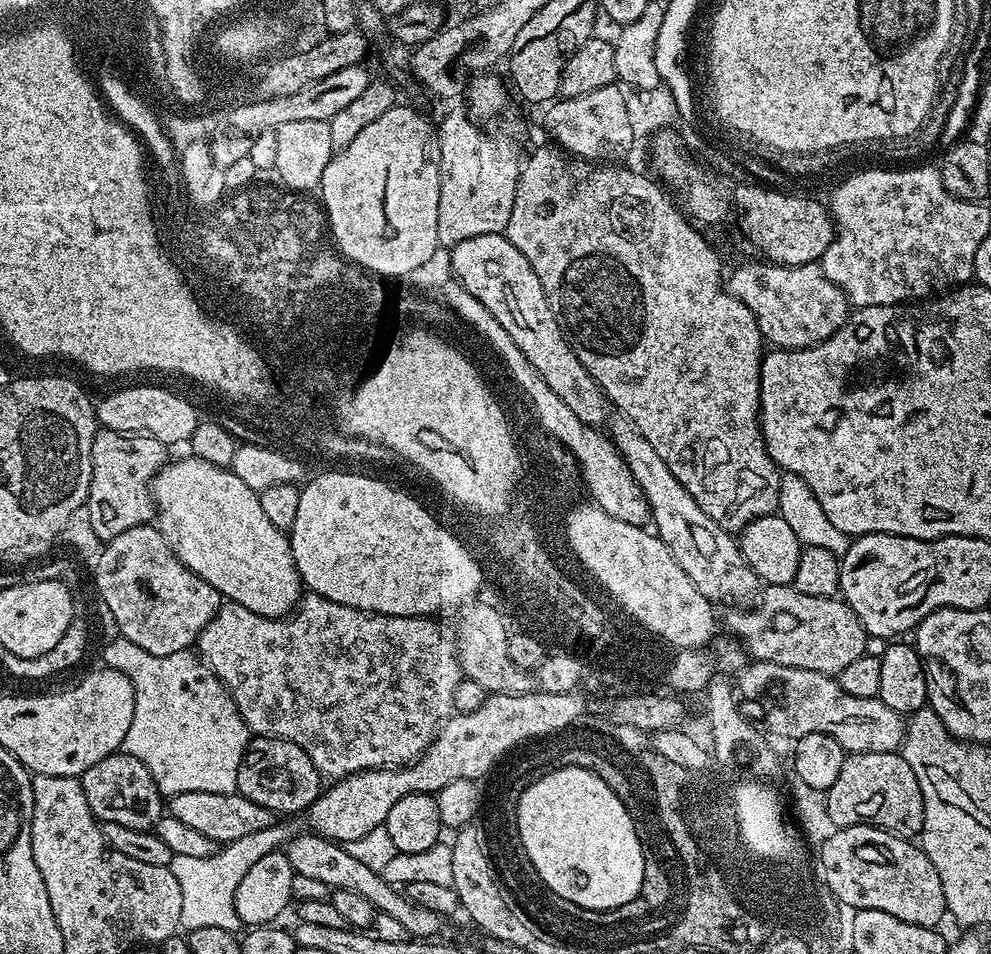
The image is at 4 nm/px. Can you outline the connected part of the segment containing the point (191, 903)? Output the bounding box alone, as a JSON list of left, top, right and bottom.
[170,818,306,934]

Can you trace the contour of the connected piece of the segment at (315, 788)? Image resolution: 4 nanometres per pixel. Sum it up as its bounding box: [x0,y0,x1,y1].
[236,736,322,814]

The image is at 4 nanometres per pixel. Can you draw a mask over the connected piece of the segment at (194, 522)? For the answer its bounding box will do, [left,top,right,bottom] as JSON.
[152,454,302,618]

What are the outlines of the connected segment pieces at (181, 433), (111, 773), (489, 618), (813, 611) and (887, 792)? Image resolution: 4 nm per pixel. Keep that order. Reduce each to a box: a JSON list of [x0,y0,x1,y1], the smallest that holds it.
[[96,384,198,446],[79,750,161,830],[458,603,534,694],[728,584,868,678],[826,751,924,840]]

